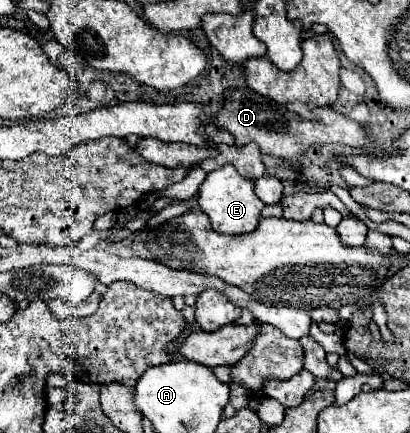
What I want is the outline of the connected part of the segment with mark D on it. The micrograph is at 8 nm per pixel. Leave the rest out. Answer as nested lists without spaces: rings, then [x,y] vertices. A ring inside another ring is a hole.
[[[226,89],[224,91],[224,103],[222,107],[210,117],[210,121],[232,133],[234,135],[234,145],[246,145],[254,141],[262,153],[290,159],[290,157],[300,157],[310,145],[320,145],[320,143],[344,143],[350,147],[362,147],[368,143],[364,127],[328,107],[318,109],[318,119],[306,121],[300,115],[288,111],[284,105],[274,103],[268,97],[262,97],[250,89]]]

